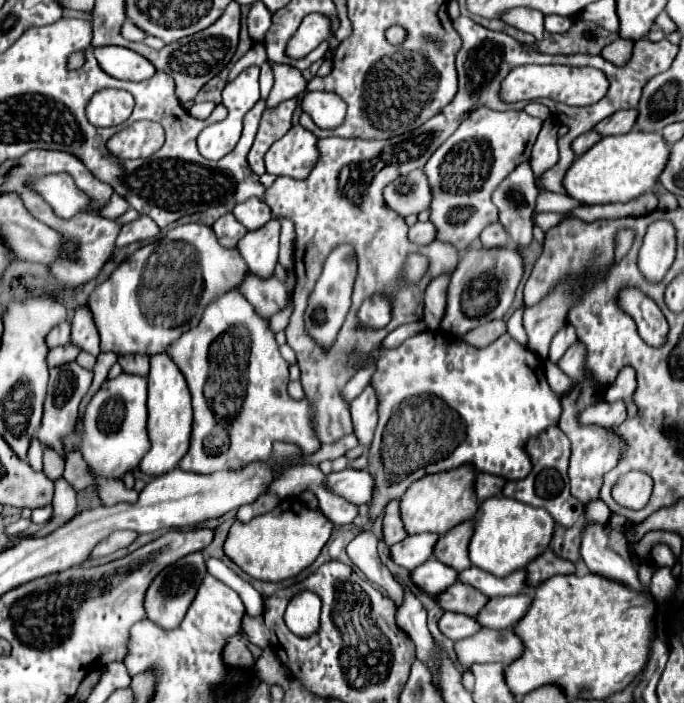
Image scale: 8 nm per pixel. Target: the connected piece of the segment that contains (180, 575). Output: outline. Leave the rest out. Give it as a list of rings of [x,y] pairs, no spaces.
[[[197,551],[197,553],[191,553],[191,555],[183,557],[181,561],[173,563],[173,565],[169,565],[167,569],[163,569],[155,577],[155,581],[151,583],[151,587],[147,591],[147,597],[145,597],[147,617],[151,621],[155,621],[157,625],[161,625],[163,629],[175,629],[183,621],[183,617],[185,617],[191,601],[195,599],[195,593],[197,593],[199,585],[203,583],[203,577],[207,575],[205,561],[207,561],[205,555],[201,551]]]

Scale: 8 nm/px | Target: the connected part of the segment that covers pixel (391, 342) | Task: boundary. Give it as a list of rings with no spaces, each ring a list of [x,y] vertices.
[[[417,321],[417,323],[401,325],[401,327],[397,327],[391,335],[387,335],[387,337],[383,339],[383,347],[385,347],[385,349],[399,347],[407,337],[413,337],[413,335],[417,335],[419,331],[423,333],[423,331],[427,331],[427,329],[429,329],[429,327],[427,327],[427,323],[425,323],[425,321]]]

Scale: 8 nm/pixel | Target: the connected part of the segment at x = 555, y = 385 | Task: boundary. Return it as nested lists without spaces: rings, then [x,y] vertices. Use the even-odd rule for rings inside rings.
[[[545,361],[545,373],[547,373],[547,377],[549,377],[549,385],[551,385],[551,389],[553,389],[557,395],[561,395],[563,391],[569,389],[569,385],[571,385],[569,377],[567,377],[555,363]]]

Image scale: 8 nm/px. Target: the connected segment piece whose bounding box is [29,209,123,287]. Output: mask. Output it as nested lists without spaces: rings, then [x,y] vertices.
[[[29,209],[29,213],[33,217],[37,217],[39,221],[47,223],[49,227],[57,229],[59,233],[63,233],[65,237],[73,237],[77,243],[79,243],[79,257],[75,261],[57,261],[53,267],[51,267],[51,273],[55,275],[55,279],[59,279],[61,283],[65,283],[67,287],[79,287],[83,283],[89,283],[93,281],[105,267],[105,263],[113,257],[113,251],[115,251],[115,241],[119,237],[119,231],[121,231],[121,223],[117,221],[109,221],[109,219],[103,219],[99,217],[97,213],[79,213],[77,217],[69,219],[69,221],[61,221],[59,217],[51,215],[49,209]]]

